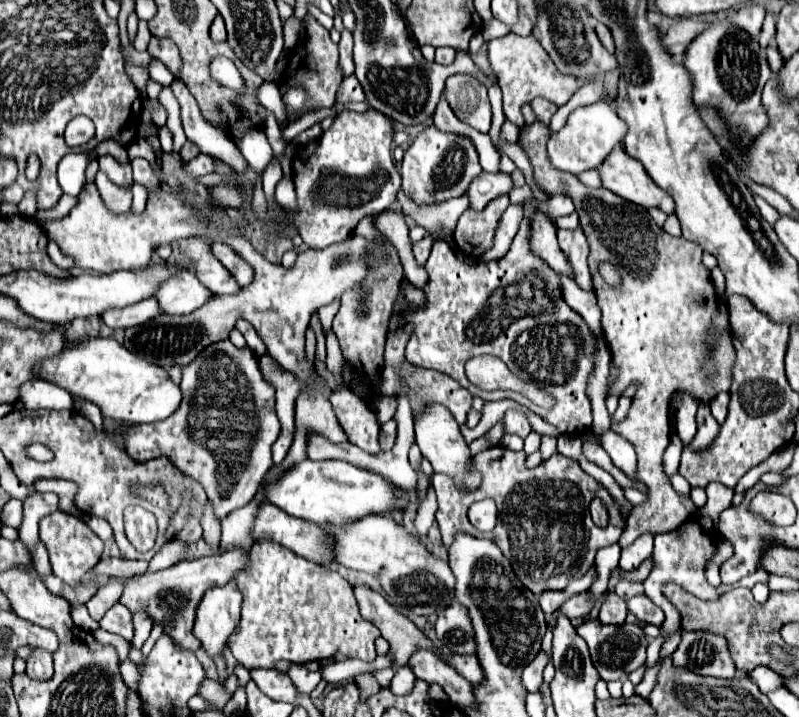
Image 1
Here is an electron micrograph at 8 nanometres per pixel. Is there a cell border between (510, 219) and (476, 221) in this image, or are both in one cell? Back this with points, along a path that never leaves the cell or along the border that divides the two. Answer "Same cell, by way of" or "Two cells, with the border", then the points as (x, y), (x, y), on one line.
Two cells, with the border (480, 259), (492, 247), (493, 239), (495, 238), (495, 233), (500, 218), (502, 217), (502, 214), (506, 211), (506, 208), (509, 206), (509, 204)

